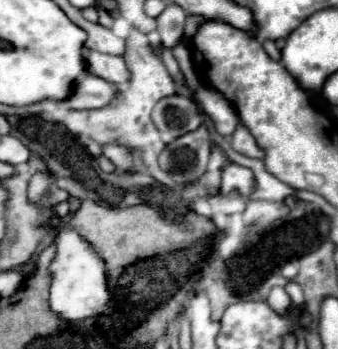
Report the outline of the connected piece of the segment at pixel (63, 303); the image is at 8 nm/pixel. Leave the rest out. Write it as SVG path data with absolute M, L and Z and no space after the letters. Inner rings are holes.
M63 229L57 239L57 257L53 259L49 271L51 271L51 309L65 321L77 321L85 317L95 315L107 315L111 313L111 291L107 287L105 277L105 263L101 257L95 255L95 251L89 247L89 243L77 235L73 229Z

